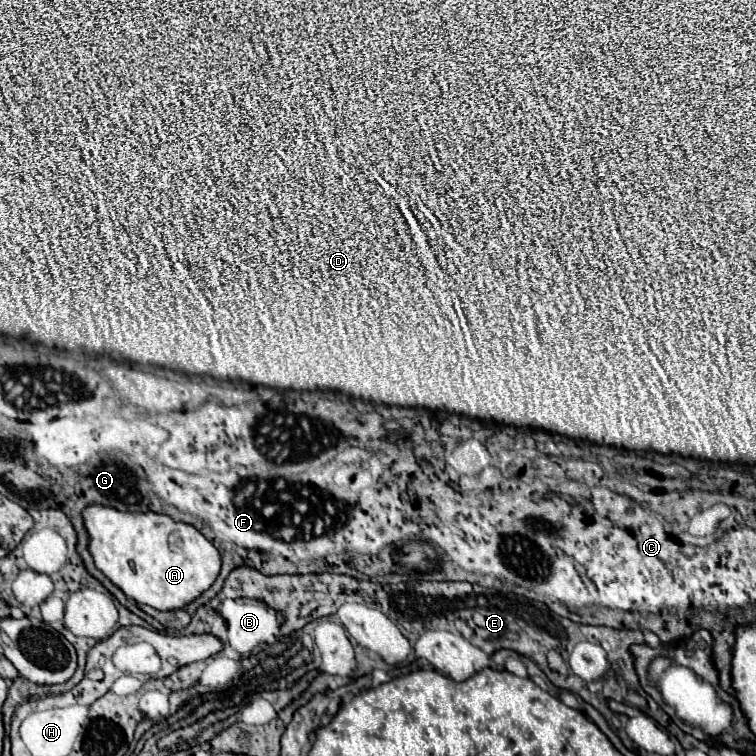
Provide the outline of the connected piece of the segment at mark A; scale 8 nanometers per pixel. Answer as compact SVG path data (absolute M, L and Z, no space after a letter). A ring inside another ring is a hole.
M92 505L84 509L84 525L90 535L90 553L96 561L96 567L118 585L130 599L136 603L150 605L158 611L184 609L188 603L198 599L220 573L220 553L216 547L192 525L178 523L168 515L160 513L120 513L110 507Z

